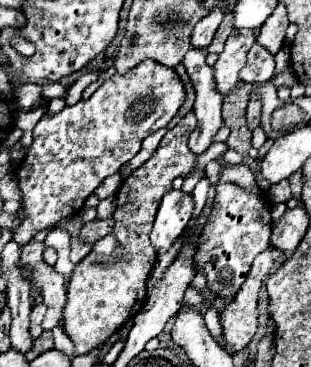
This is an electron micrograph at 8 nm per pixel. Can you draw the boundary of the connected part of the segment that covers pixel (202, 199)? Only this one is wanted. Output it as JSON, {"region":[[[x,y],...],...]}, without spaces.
{"region":[[[202,178],[197,183],[196,187],[194,188],[192,195],[193,195],[193,199],[195,201],[195,206],[194,206],[194,211],[192,213],[191,219],[190,219],[189,223],[187,224],[186,231],[188,231],[192,221],[195,220],[196,217],[198,217],[201,214],[201,212],[206,204],[207,194],[209,192],[210,187],[211,187],[211,184],[210,184],[209,179]]]}

